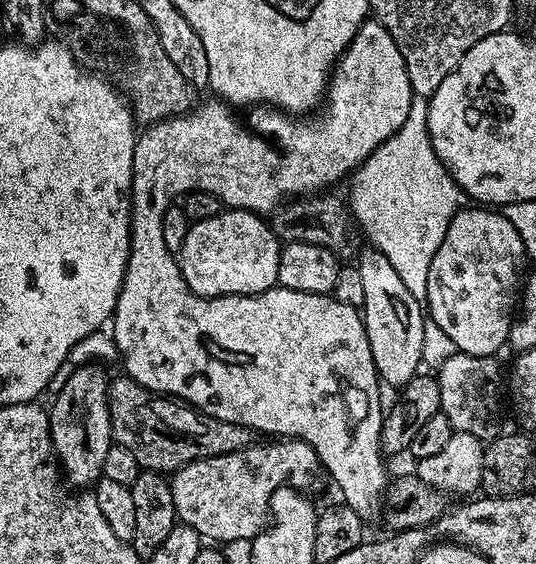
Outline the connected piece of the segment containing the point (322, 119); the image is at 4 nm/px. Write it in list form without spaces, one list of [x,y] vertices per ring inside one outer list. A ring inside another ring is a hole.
[[[366,20],[361,24],[360,31],[354,36],[348,49],[344,51],[336,69],[332,71],[332,77],[328,80],[326,97],[319,112],[312,112],[307,116],[272,112],[269,113],[272,115],[268,118],[268,127],[265,130],[251,130],[246,123],[239,122],[231,114],[233,111],[229,103],[223,100],[211,100],[212,102],[204,102],[201,106],[193,105],[187,112],[177,114],[174,118],[163,118],[160,122],[145,125],[139,131],[132,157],[132,219],[130,220],[128,263],[122,280],[122,288],[118,292],[116,308],[112,311],[110,319],[110,333],[116,342],[119,361],[124,361],[124,370],[132,377],[131,381],[135,385],[144,386],[153,394],[163,394],[173,400],[183,400],[200,413],[209,414],[218,420],[226,420],[230,424],[242,424],[257,435],[276,434],[272,436],[279,436],[284,440],[296,439],[312,446],[314,452],[320,457],[320,463],[327,477],[332,477],[336,481],[337,488],[344,493],[342,502],[352,508],[363,520],[381,517],[382,503],[385,499],[385,490],[390,483],[390,475],[388,476],[388,470],[384,467],[386,458],[380,448],[380,433],[385,417],[385,411],[382,408],[380,410],[382,383],[380,375],[376,372],[374,356],[370,352],[370,340],[366,336],[361,311],[350,304],[339,302],[332,294],[294,292],[283,288],[273,288],[261,294],[227,294],[221,298],[204,298],[201,294],[195,294],[188,289],[180,271],[179,261],[166,248],[166,240],[162,240],[162,216],[168,206],[173,205],[177,199],[189,194],[192,190],[210,192],[218,196],[225,207],[233,210],[249,210],[251,214],[261,216],[271,215],[285,200],[296,200],[301,196],[312,196],[317,192],[327,191],[339,178],[347,179],[386,139],[394,136],[398,128],[402,128],[402,123],[406,121],[406,116],[410,113],[413,97],[410,76],[406,72],[406,60],[402,60],[402,52],[398,52],[398,44],[394,44],[394,36],[386,32],[381,22]]]

